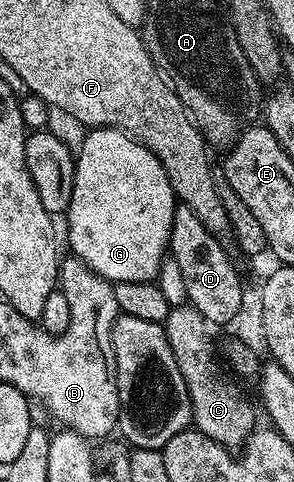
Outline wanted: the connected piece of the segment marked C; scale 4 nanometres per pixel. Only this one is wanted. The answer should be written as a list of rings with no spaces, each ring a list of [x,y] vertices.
[[[182,303],[179,309],[178,306],[171,308],[164,328],[168,335],[168,347],[172,347],[172,355],[176,355],[176,367],[180,367],[180,375],[184,375],[184,383],[188,387],[194,416],[193,428],[225,449],[241,450],[256,428],[254,409],[242,394],[231,370],[214,358],[214,341],[210,338],[208,323],[193,305]]]

